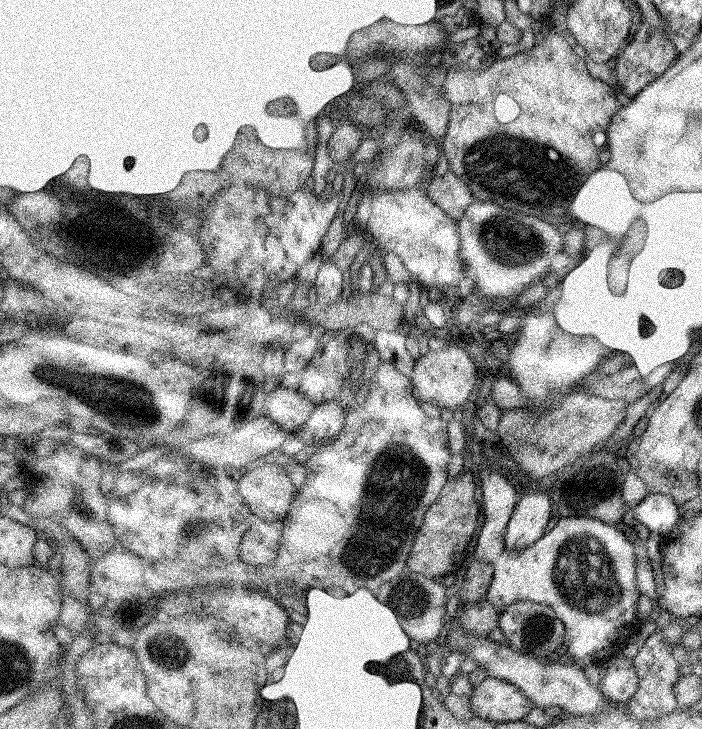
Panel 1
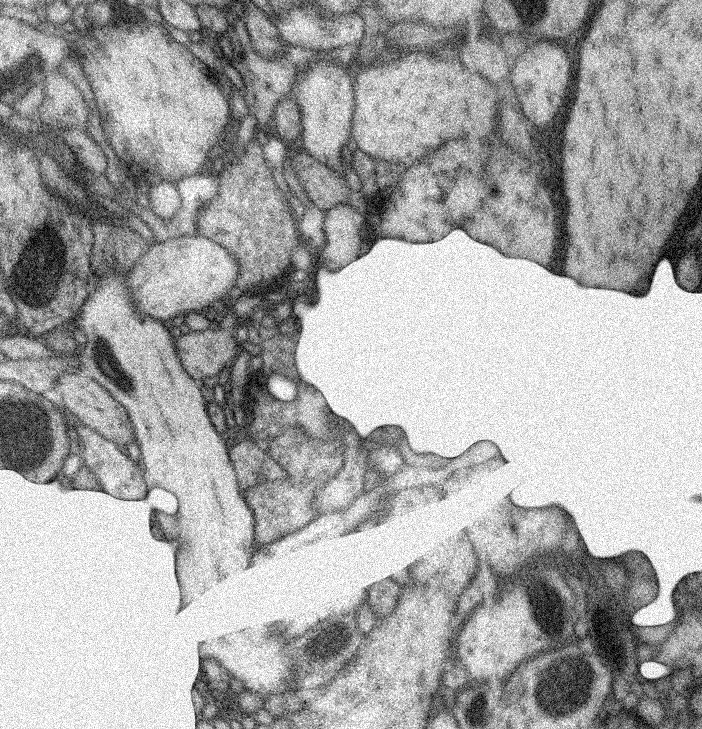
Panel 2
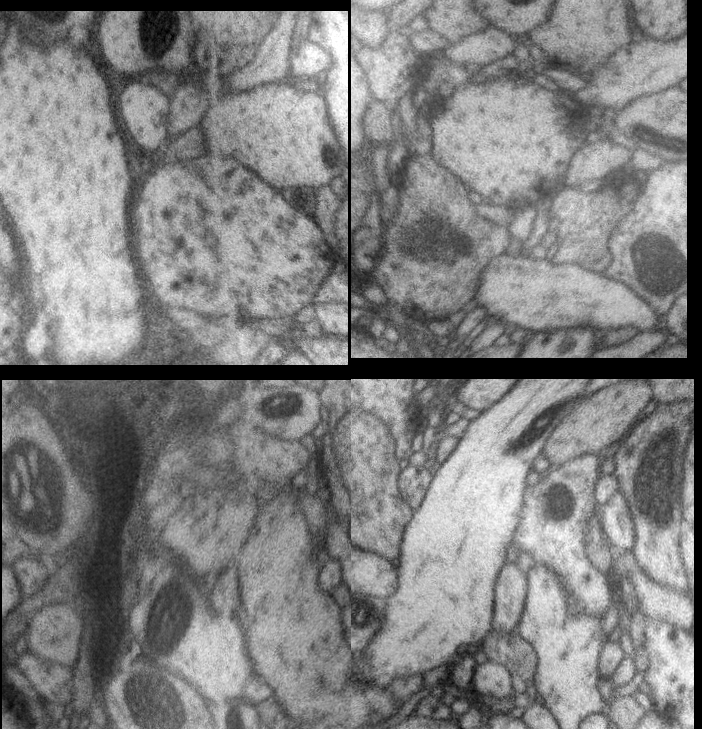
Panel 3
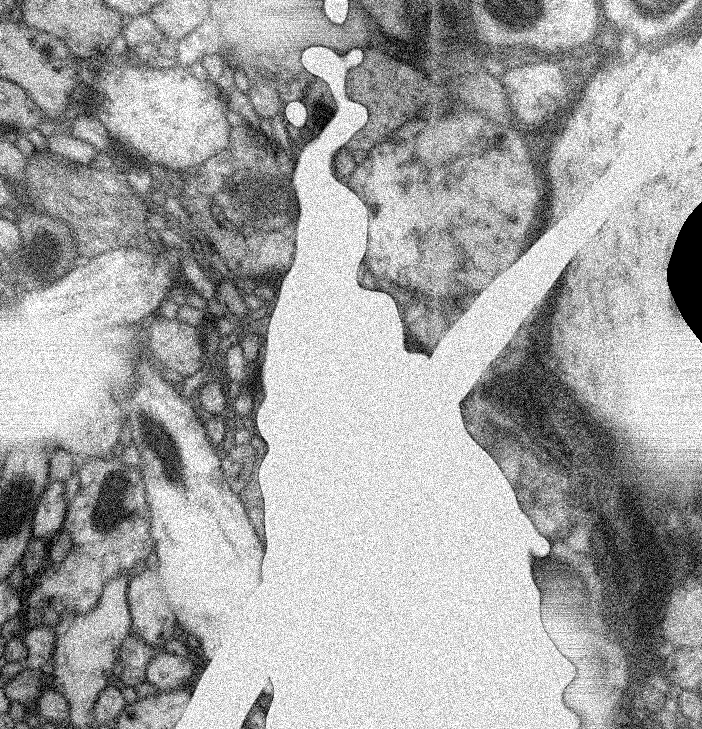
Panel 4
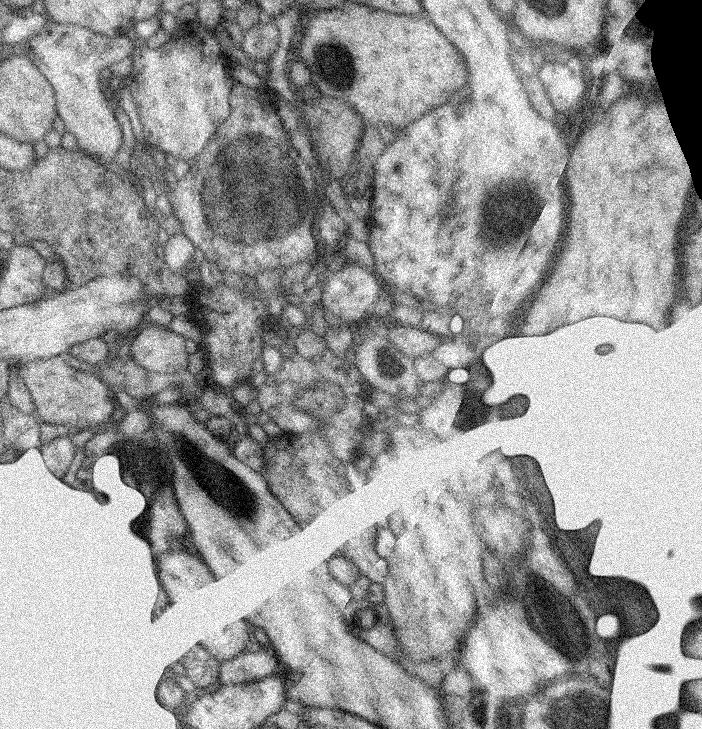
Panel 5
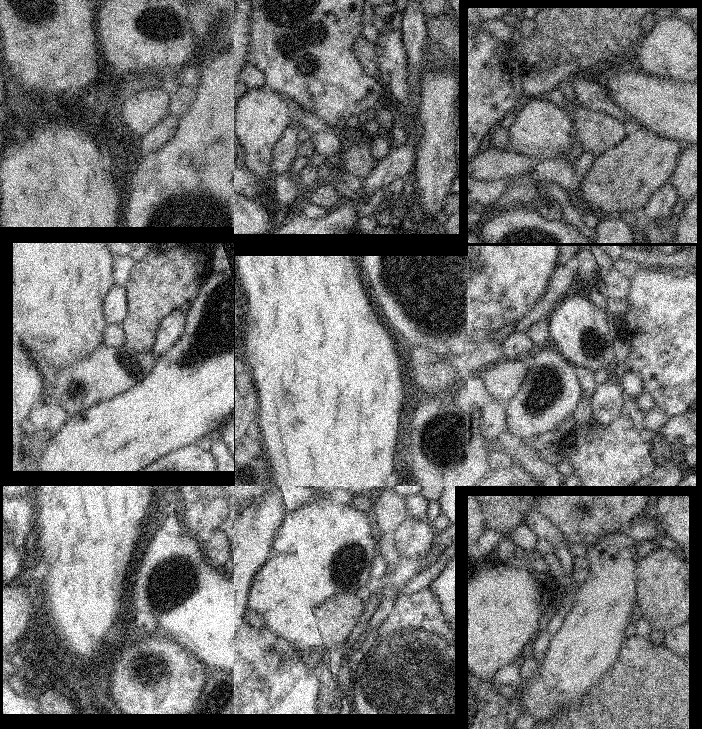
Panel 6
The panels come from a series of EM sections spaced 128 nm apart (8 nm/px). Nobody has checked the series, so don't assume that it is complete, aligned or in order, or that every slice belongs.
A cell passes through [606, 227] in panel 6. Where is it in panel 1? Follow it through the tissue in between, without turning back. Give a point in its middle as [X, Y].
[660, 514]

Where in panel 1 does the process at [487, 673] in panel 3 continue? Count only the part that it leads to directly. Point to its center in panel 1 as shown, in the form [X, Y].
[495, 700]

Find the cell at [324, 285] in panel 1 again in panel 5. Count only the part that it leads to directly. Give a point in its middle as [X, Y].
[347, 294]

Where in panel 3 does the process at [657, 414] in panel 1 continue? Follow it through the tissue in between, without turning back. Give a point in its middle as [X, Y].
[651, 460]

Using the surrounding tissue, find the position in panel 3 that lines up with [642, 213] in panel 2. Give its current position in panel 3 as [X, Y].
[57, 212]

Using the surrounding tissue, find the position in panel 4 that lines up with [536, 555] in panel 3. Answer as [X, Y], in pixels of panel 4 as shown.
[121, 545]

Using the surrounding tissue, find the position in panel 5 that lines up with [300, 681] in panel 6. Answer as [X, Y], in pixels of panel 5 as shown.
[396, 163]

